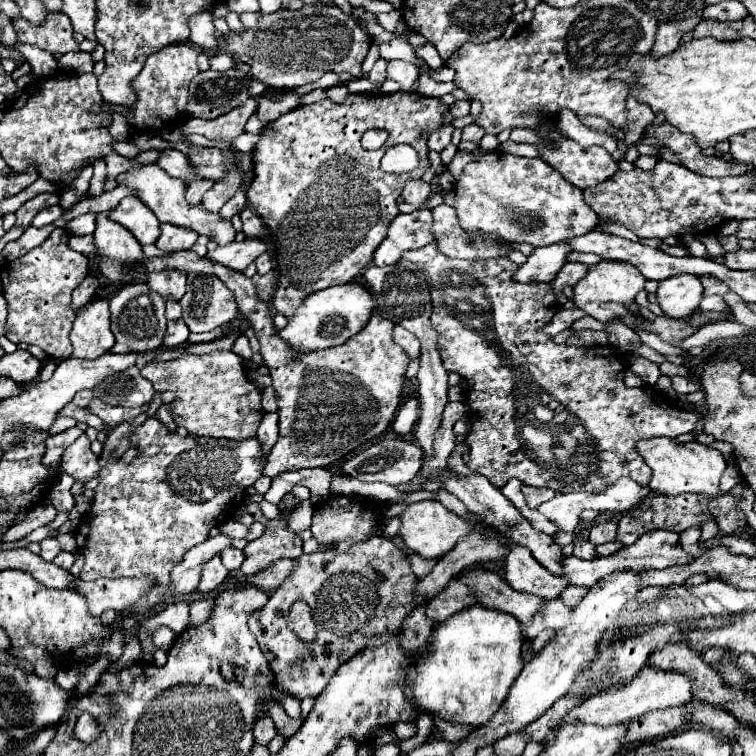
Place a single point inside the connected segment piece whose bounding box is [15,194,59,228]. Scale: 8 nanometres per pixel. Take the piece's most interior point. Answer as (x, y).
(31, 207)

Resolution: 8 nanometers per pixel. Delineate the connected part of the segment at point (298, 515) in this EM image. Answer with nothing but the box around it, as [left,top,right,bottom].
[287,500,313,532]

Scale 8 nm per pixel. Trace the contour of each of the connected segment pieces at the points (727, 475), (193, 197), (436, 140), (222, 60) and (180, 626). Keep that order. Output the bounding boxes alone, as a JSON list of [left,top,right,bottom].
[[720,464,741,494],[185,180,213,206],[427,123,454,153],[211,52,233,70],[143,600,189,632]]

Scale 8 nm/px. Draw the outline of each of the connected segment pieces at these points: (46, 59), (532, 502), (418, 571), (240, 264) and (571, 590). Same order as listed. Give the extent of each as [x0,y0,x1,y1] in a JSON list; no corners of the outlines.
[[17,44,59,76],[523,486,555,508],[409,554,437,578],[207,238,265,272],[561,586,587,606]]

